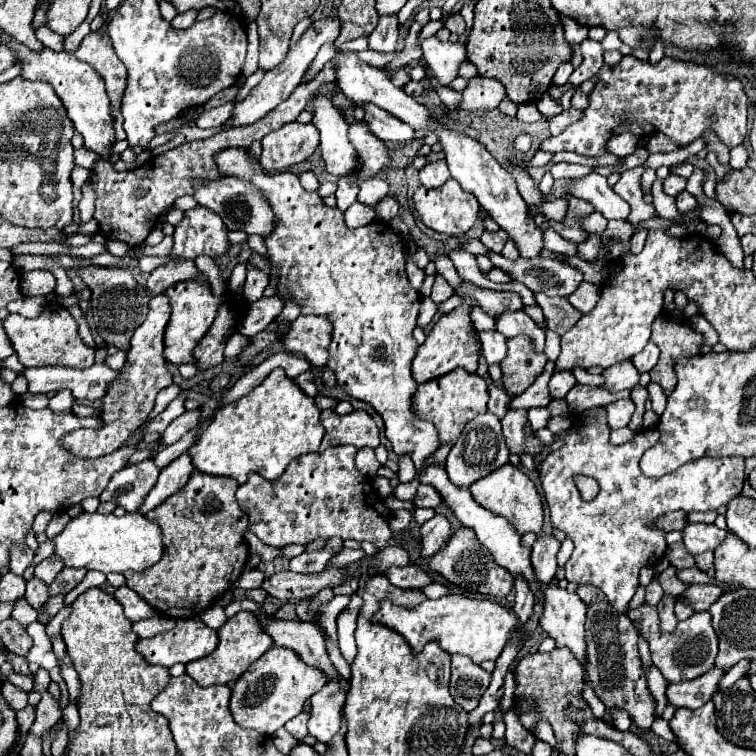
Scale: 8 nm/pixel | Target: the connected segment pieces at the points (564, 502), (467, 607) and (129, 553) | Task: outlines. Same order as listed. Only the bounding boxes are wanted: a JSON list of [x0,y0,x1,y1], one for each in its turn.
[[538,406,744,612],[372,594,518,664],[54,512,164,574]]

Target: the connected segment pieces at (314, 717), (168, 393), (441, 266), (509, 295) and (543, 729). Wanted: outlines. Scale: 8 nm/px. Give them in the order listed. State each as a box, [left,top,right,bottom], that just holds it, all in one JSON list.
[[308,678,348,742],[148,384,180,420],[432,254,462,288],[455,281,524,316],[532,720,556,746]]

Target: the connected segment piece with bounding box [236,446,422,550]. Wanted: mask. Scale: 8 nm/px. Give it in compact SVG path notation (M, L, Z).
M332 446L324 452L310 452L292 460L276 480L262 480L258 474L250 474L246 484L236 492L238 506L250 520L250 532L274 548L340 536L342 540L352 538L356 542L370 542L378 550L390 546L392 540L422 550L422 542L418 542L410 530L394 532L388 526L392 510L374 494L370 478L356 470L354 456L354 446Z

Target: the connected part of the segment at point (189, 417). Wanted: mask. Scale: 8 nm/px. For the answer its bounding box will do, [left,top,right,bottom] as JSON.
[162,408,200,446]

